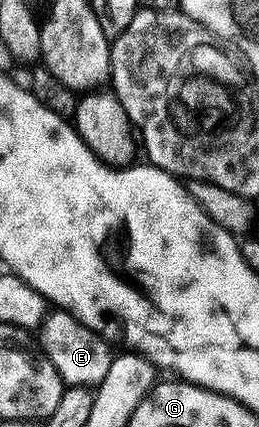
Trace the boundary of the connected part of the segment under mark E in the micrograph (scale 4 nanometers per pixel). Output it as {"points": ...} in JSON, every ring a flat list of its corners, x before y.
{"points":[[54,308,42,319,42,325,36,334,40,349,46,359,56,368,67,387,97,387,108,376,108,368,113,364,115,355,110,354,111,343,102,335,90,330,76,315,61,308]]}

